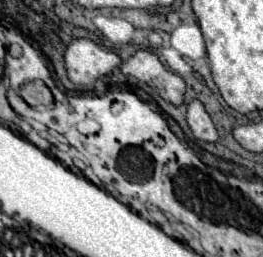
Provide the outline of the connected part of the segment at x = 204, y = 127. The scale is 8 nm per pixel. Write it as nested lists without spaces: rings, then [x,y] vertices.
[[[193,99],[187,107],[187,123],[189,123],[189,127],[191,127],[191,131],[197,139],[207,141],[207,143],[213,143],[213,141],[219,139],[211,117],[207,115],[203,103],[197,101],[197,99]]]

